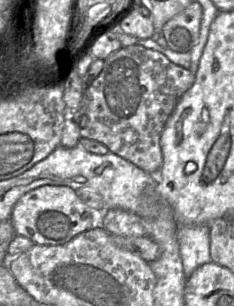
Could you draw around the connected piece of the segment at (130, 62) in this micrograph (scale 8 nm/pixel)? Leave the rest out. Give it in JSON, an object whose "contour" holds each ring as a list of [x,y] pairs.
{"contour":[[[138,44],[122,47],[105,59],[103,70],[84,91],[79,117],[81,137],[104,144],[109,152],[130,161],[148,173],[157,173],[163,163],[160,145],[162,131],[179,99],[194,81],[195,74],[188,68],[172,63],[160,52]]]}

